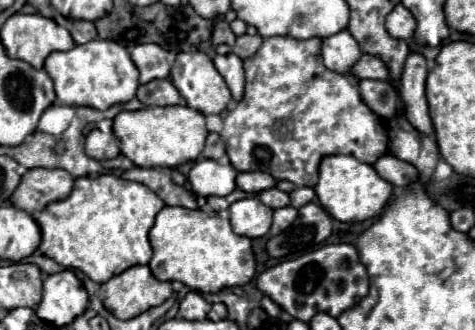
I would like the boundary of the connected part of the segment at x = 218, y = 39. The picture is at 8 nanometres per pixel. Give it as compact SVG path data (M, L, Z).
M219 20L217 24L215 24L215 30L213 30L213 44L217 46L217 44L229 44L229 46L233 46L235 44L235 34L231 32L231 26L229 26L229 22L227 20Z

